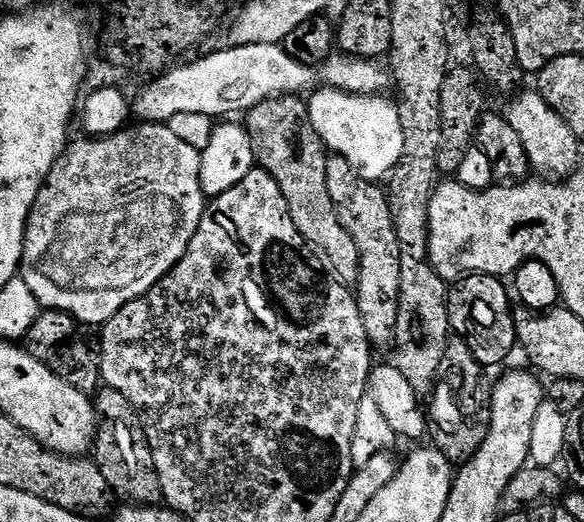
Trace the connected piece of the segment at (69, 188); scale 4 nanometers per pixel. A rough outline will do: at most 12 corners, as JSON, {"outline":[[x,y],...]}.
{"outline":[[69,142],[24,226],[41,308],[109,323],[184,256],[201,148]]}

